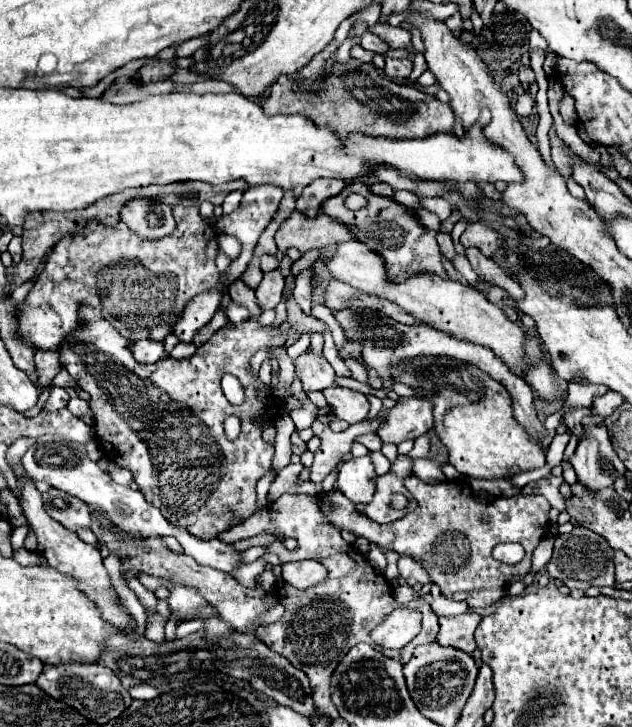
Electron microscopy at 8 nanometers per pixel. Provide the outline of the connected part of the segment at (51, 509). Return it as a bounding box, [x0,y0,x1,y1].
[42,489,90,531]

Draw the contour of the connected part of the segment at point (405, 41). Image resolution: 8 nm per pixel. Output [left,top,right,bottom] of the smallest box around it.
[368,23,412,49]

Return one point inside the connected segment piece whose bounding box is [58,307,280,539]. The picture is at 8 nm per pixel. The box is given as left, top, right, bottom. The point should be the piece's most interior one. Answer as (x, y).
(179, 455)

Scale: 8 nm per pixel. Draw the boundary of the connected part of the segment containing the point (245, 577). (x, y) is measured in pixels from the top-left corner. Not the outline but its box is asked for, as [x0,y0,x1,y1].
[234,559,266,587]

